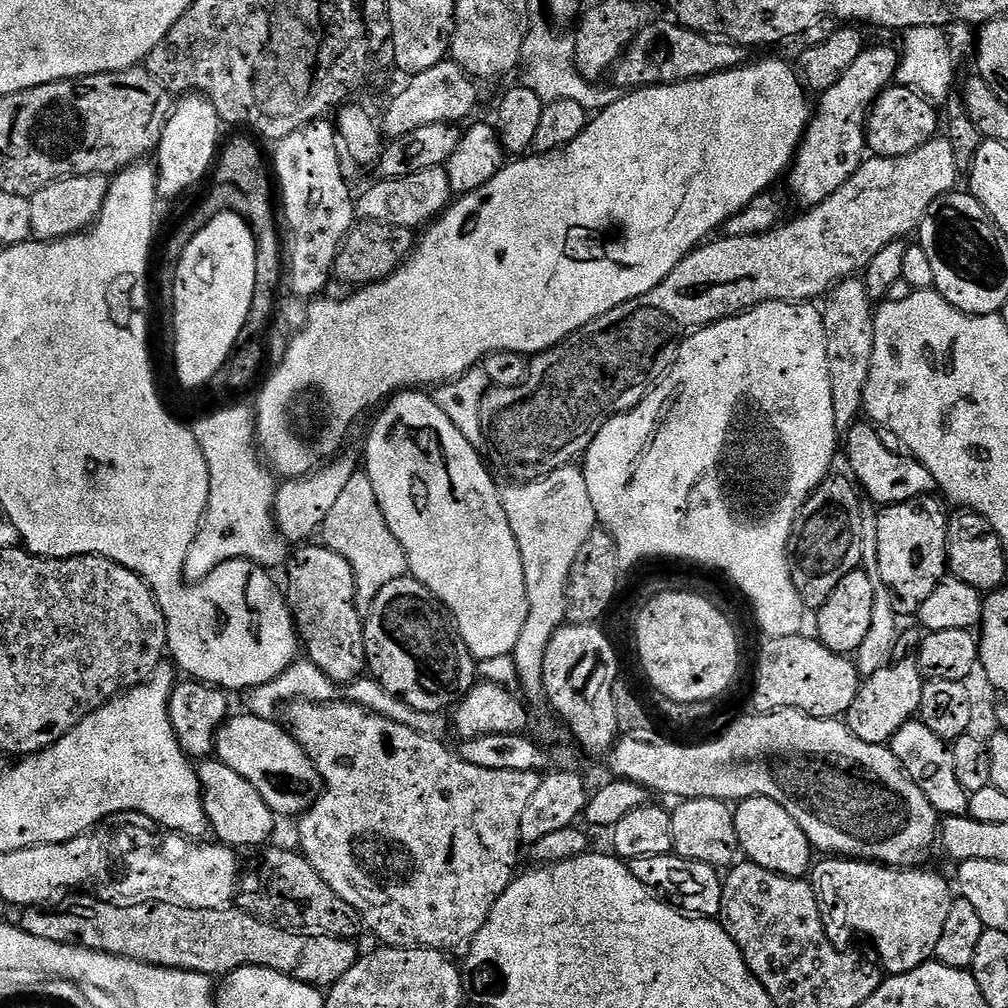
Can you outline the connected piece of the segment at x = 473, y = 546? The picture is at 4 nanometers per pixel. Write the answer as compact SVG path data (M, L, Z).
M401 390L391 397L379 409L380 417L372 424L368 432L368 445L364 448L364 460L366 471L370 482L374 482L374 494L378 498L378 506L386 518L386 526L398 538L398 542L404 548L408 558L408 572L415 576L421 584L440 599L441 604L452 613L470 654L477 662L484 660L500 660L511 657L513 650L518 646L518 634L522 634L522 626L526 626L526 614L528 613L528 595L526 594L526 576L522 566L522 554L518 550L518 542L514 538L514 530L510 530L510 522L506 518L506 510L502 499L501 489L496 489L492 476L488 473L489 465L485 459L476 453L476 448L467 440L465 429L461 425L454 425L450 422L441 406L438 406L433 397L424 390Z

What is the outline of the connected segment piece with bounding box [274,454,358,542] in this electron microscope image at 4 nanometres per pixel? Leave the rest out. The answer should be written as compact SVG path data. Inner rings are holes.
M341 454L316 469L308 475L296 478L288 478L279 485L278 499L274 505L274 519L277 529L282 533L285 541L300 540L296 542L308 542L312 535L319 533L326 522L326 514L334 507L334 501L342 494L346 482L358 470L358 460L347 454Z

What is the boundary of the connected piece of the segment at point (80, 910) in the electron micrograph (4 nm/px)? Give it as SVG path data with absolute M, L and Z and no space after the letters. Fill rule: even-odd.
M84 896L80 904L65 912L47 912L50 910L44 906L29 907L18 924L26 934L39 940L77 944L106 954L128 956L144 964L156 964L160 968L182 968L213 978L239 968L269 968L298 982L314 984L321 990L336 984L358 959L352 940L301 934L279 927L251 911L243 912L237 906L194 909L156 900L125 904L123 908L120 904L107 904L104 900Z

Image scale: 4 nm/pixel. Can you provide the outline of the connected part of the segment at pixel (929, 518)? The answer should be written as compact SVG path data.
M935 495L919 496L901 504L889 504L881 507L876 514L876 571L879 583L887 588L892 598L892 605L896 607L897 617L915 617L920 611L922 602L934 594L934 586L943 580L949 571L948 566L948 525L950 516L944 513L945 505Z

